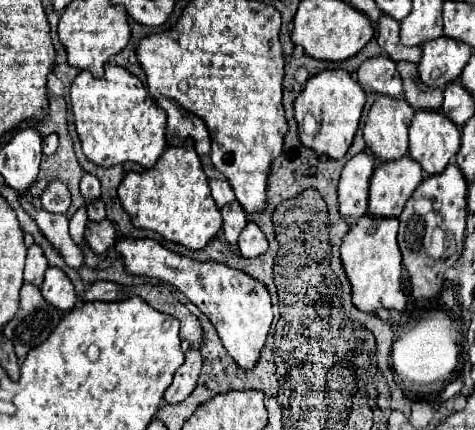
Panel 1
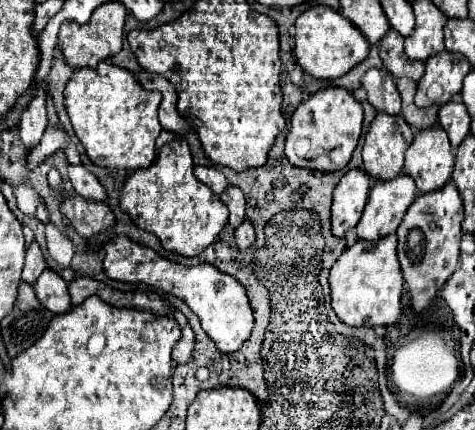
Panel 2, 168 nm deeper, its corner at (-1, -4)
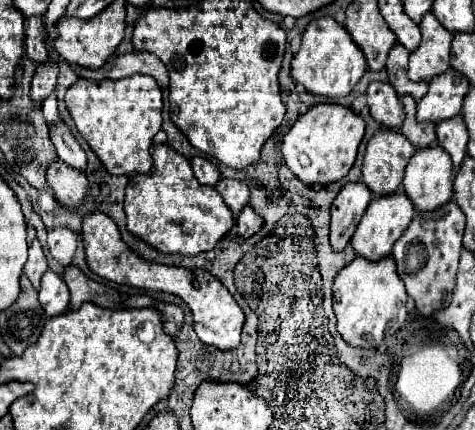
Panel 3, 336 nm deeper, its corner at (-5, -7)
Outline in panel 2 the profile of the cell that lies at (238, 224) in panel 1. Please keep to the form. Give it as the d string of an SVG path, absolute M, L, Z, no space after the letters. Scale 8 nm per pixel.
M229 186L227 192L223 192L221 202L229 208L229 226L233 230L237 230L241 226L241 222L245 220L245 196L239 188Z

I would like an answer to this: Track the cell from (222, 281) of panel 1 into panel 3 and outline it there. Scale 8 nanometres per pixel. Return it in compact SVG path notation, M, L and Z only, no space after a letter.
M93 211L93 213L83 215L81 239L83 239L83 245L85 245L87 265L93 273L97 273L99 277L103 277L107 281L113 281L113 283L123 283L123 285L133 285L133 287L141 287L141 289L173 293L189 305L189 309L193 313L193 329L203 343L219 347L223 351L239 345L245 315L243 315L241 307L237 305L237 301L233 299L233 295L209 271L169 267L169 265L159 265L159 263L145 261L143 257L133 253L121 241L117 225L103 211Z

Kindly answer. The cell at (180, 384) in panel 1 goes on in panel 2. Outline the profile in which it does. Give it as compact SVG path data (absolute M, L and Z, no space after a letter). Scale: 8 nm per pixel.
M185 326L181 334L183 336L181 336L179 344L175 344L175 352L173 352L173 366L189 364L193 348L195 348L195 334L193 334L193 330L189 326Z

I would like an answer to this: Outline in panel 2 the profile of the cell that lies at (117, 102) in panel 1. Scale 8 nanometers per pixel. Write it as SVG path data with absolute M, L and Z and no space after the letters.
M101 62L97 68L79 68L65 86L65 108L87 156L105 168L143 170L155 160L155 140L161 134L157 110L159 92L145 90L127 68Z

